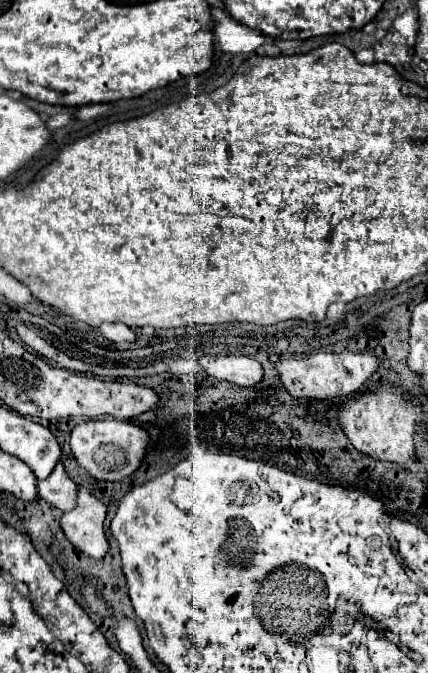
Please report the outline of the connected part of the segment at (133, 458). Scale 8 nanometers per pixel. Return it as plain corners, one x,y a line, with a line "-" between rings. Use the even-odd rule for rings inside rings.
114,418
88,420
74,426
70,434
70,448
78,464
96,480
122,480
130,476
142,462
148,446
148,432
134,426
132,422
122,422

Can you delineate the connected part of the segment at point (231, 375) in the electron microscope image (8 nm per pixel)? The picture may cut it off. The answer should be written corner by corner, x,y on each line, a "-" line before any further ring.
208,356
200,364
210,376
238,386
254,386
262,380
262,366
248,356

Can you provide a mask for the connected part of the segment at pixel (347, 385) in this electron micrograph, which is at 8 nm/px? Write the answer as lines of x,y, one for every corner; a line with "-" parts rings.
320,352
302,360
280,360
276,370
286,392
294,398
348,398
356,394
366,380
376,372
378,360
370,352

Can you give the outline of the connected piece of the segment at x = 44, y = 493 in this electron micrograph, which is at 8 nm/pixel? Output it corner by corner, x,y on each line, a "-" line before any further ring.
58,462
54,466
54,472
38,482
38,498
46,500
48,504
60,508
60,510
72,510
76,504
76,484
66,476
64,466

